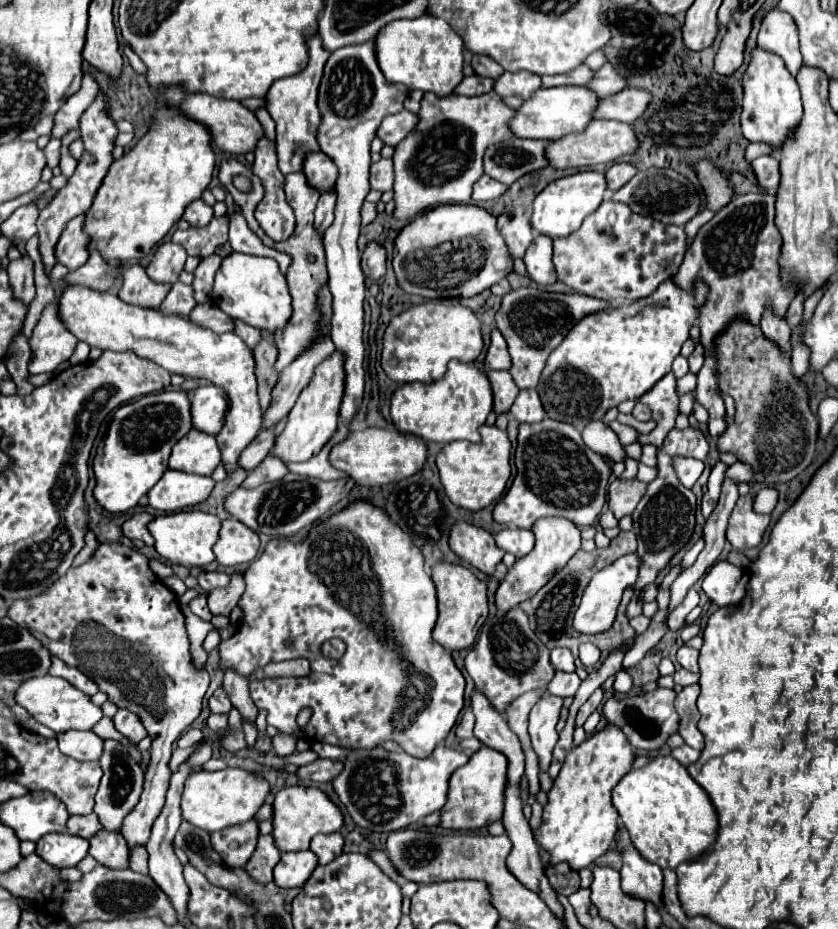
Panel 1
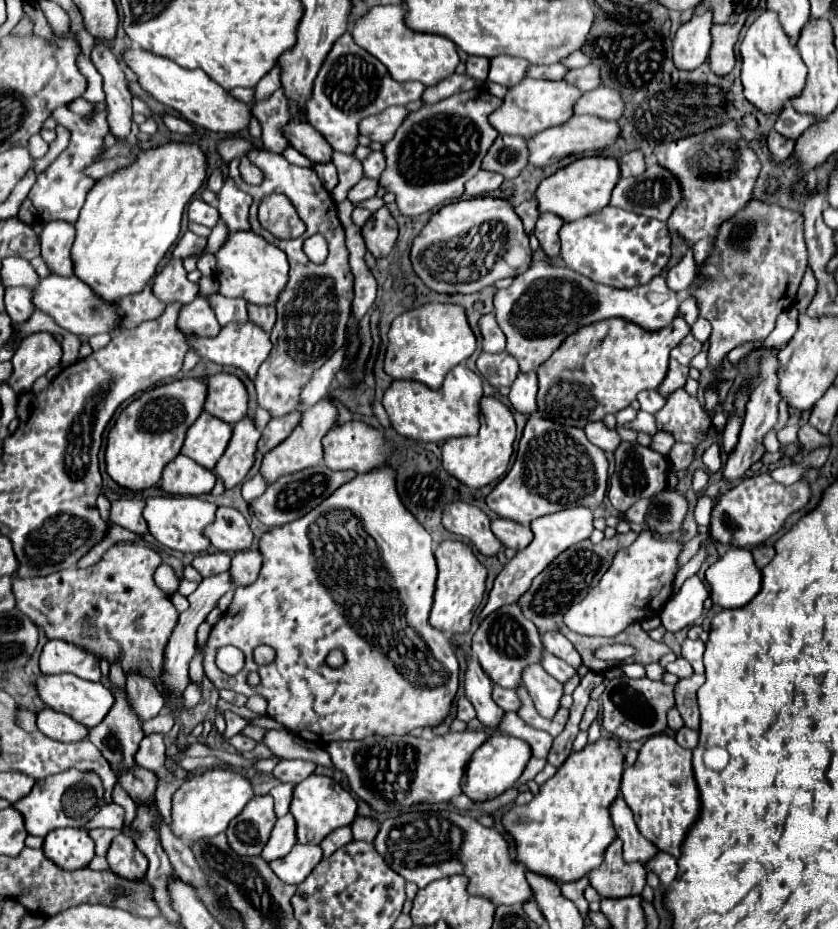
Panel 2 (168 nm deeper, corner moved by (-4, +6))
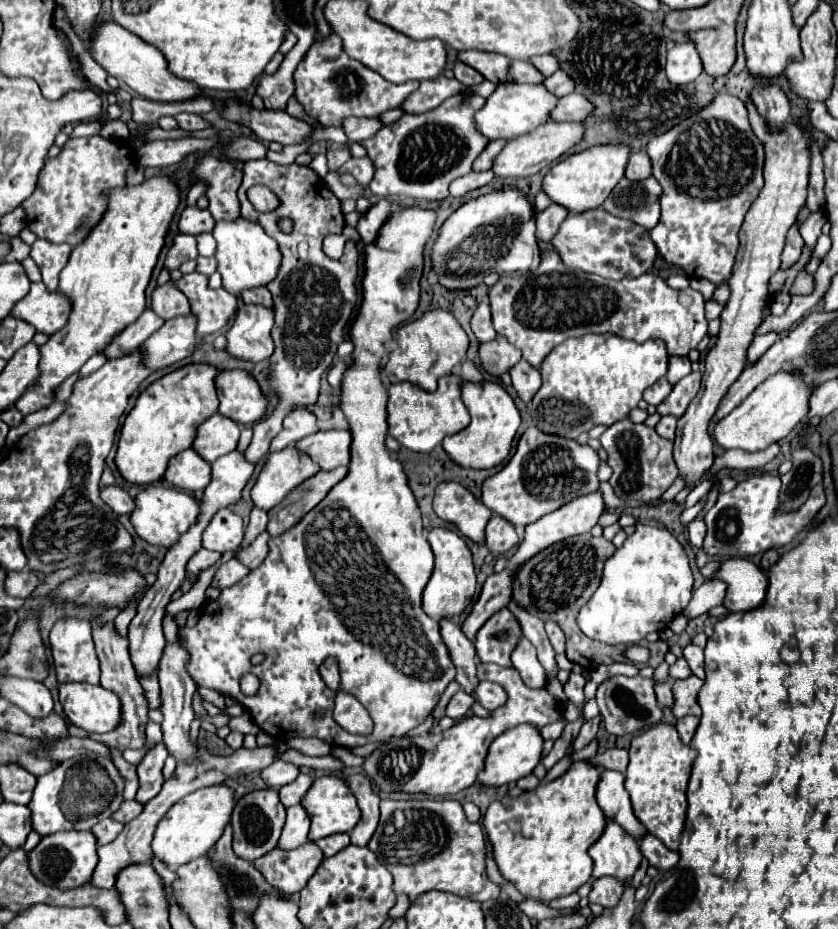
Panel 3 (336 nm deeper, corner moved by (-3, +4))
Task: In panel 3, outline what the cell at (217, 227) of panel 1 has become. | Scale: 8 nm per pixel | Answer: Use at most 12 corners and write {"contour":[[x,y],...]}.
{"contour":[[176,235],[164,265],[178,269],[198,257],[194,235]]}

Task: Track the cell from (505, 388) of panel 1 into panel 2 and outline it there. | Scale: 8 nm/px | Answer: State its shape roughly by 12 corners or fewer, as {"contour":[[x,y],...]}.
{"contour":[[481,353],[477,371],[493,387],[511,387],[519,365],[507,353]]}

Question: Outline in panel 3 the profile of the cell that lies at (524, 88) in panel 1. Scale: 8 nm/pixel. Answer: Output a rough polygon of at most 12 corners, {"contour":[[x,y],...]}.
{"contour":[[484,51],[458,53],[492,83],[508,81],[510,59]]}

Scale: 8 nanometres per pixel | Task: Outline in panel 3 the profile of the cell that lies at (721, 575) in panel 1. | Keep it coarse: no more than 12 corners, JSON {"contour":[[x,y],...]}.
{"contour":[[742,557],[722,561],[712,579],[728,585],[728,611],[756,609],[766,573]]}

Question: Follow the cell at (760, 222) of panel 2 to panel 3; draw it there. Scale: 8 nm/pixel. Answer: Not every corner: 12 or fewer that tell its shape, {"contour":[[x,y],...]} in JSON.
{"contour":[[794,223],[786,235],[780,271],[798,263],[804,239]]}

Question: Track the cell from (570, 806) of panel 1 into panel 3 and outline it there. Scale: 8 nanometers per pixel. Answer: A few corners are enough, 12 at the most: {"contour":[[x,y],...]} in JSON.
{"contour":[[600,771],[494,801],[506,881],[542,903],[590,881]]}

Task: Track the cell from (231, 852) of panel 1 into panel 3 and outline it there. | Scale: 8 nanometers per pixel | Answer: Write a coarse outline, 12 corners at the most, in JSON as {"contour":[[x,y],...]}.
{"contour":[[272,789],[238,799],[238,857],[254,861],[278,843],[284,805]]}

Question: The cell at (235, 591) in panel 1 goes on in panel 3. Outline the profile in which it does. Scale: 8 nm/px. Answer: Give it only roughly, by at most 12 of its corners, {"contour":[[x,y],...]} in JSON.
{"contour":[[264,531],[248,547],[236,551],[236,559],[252,571],[268,553]]}

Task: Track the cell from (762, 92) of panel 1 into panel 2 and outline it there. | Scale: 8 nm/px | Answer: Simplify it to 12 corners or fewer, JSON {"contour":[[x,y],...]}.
{"contour":[[763,11],[741,41],[745,97],[779,111],[805,87],[807,67]]}

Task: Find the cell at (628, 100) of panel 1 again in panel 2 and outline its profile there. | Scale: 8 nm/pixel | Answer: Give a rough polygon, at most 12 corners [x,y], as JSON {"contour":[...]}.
{"contour":[[597,87],[573,105],[575,115],[617,121],[623,113],[621,93]]}

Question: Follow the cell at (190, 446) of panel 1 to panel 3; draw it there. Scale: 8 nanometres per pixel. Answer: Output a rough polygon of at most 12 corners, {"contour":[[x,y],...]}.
{"contour":[[214,413],[198,427],[192,449],[204,461],[234,451],[238,423]]}

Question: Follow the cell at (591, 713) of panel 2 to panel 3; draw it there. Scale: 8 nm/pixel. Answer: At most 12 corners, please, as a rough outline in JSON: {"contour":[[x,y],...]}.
{"contour":[[600,717],[588,719],[582,725],[574,751],[584,745],[596,737]]}

